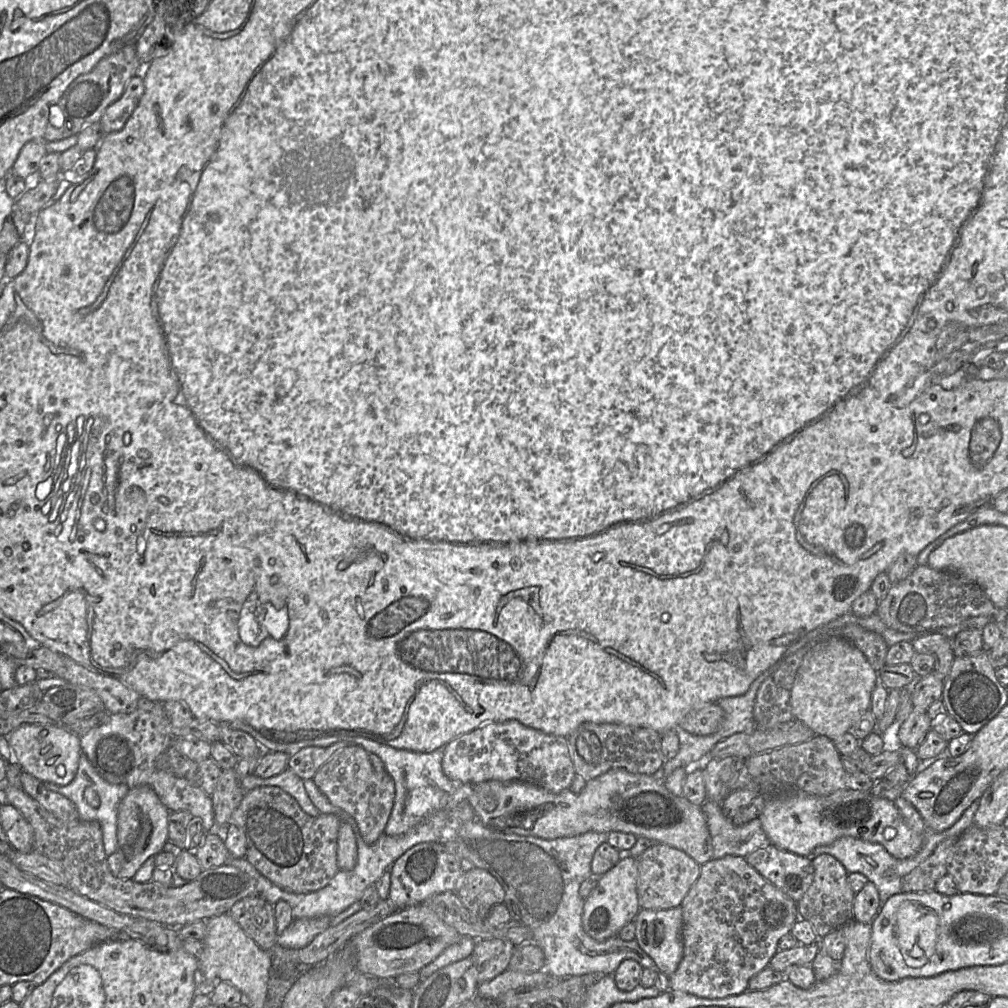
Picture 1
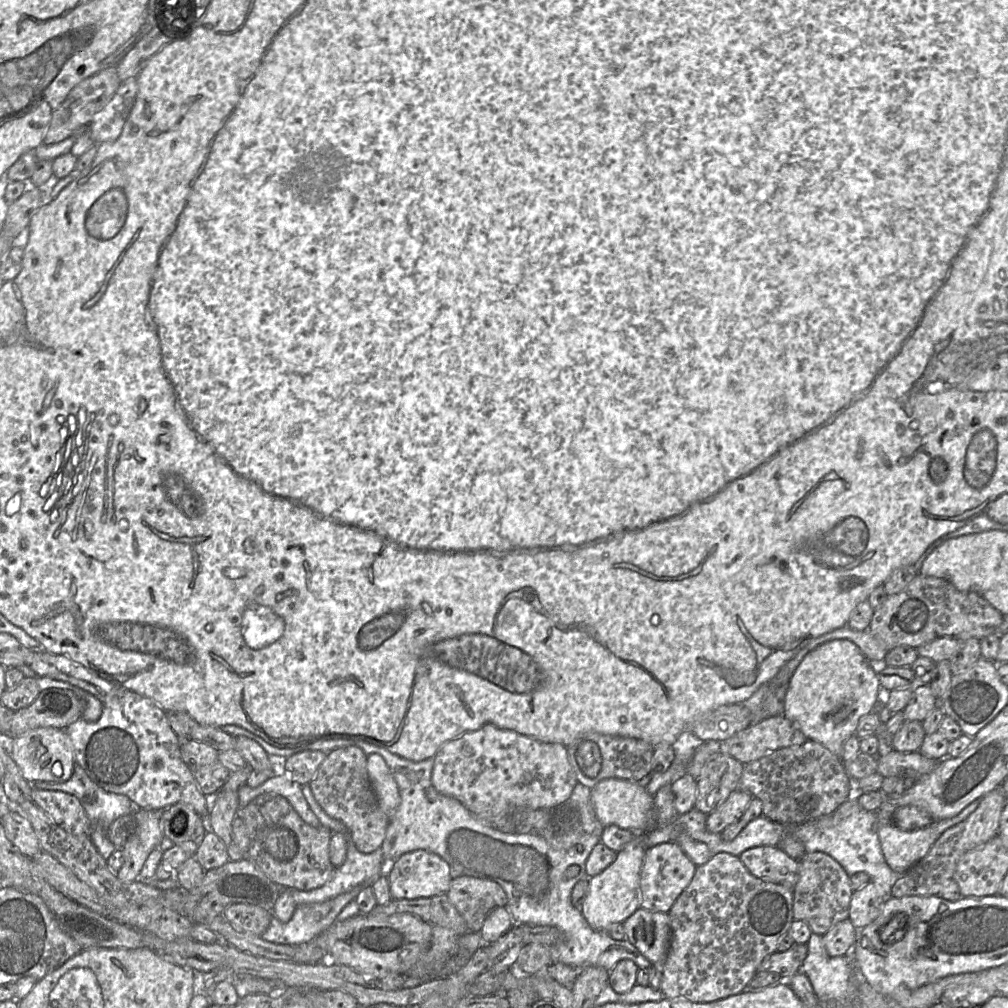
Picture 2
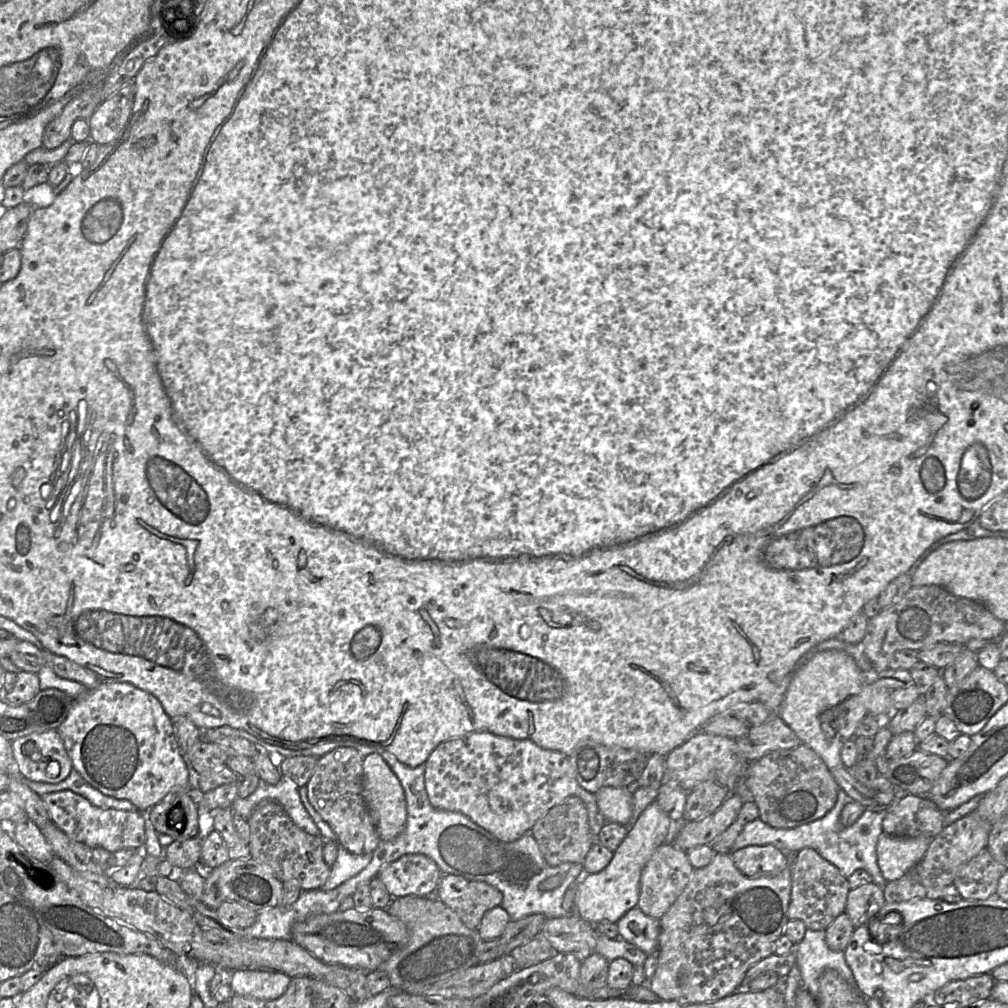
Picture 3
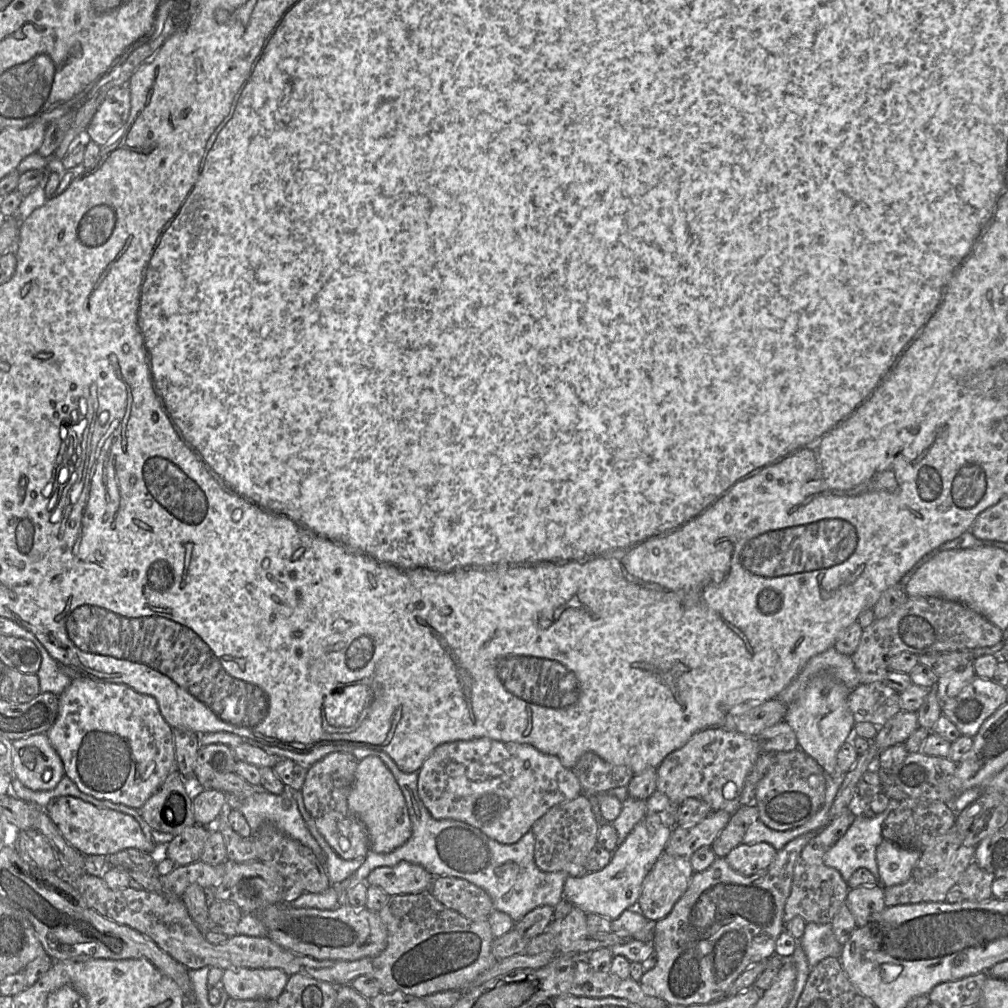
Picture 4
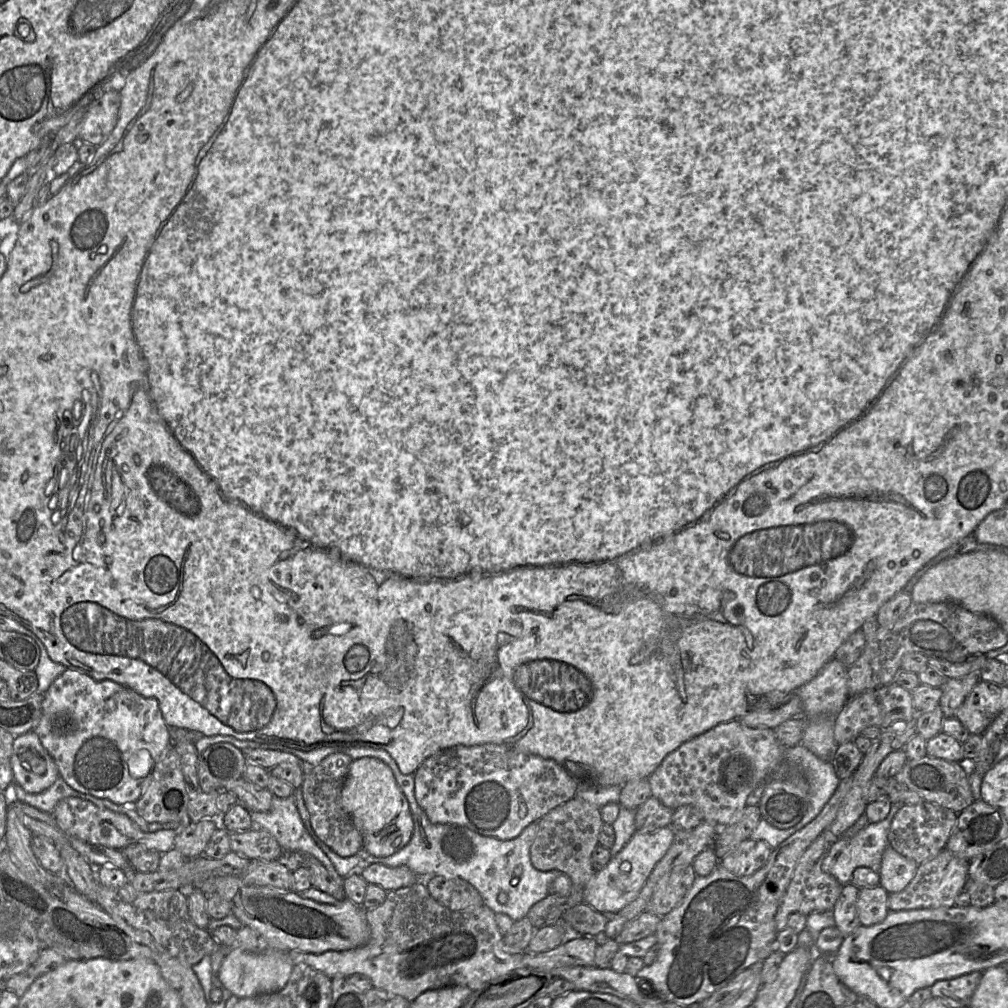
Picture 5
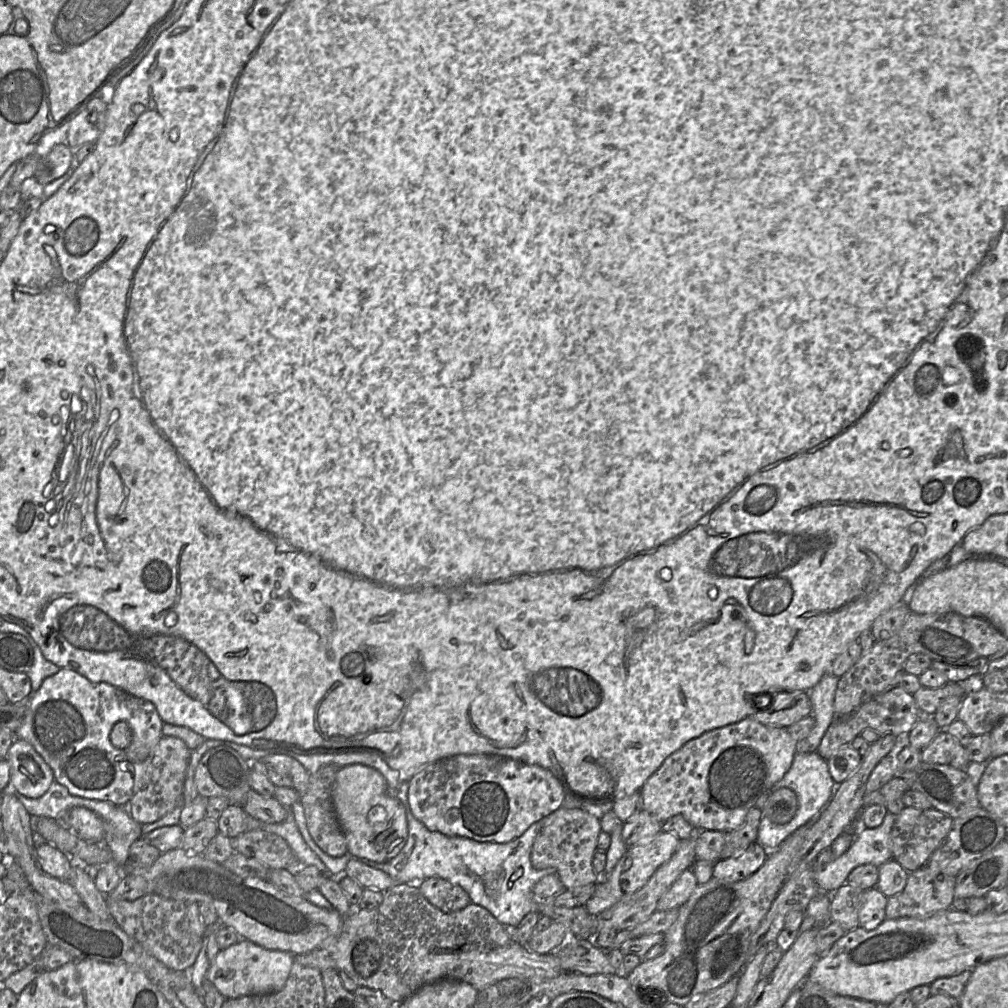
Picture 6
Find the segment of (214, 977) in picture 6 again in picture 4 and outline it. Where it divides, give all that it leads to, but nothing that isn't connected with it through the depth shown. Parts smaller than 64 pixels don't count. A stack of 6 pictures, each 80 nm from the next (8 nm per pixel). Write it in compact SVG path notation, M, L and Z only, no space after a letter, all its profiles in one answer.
M277 968L223 970L222 982L231 998L275 999L284 991L289 975Z

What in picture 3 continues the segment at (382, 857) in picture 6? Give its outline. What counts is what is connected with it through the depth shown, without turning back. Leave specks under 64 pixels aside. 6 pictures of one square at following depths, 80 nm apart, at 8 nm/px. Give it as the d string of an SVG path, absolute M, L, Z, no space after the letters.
M376 753L364 758L363 776L363 797L375 822L380 841L391 841L401 834L406 826L406 800L401 784L383 758Z

